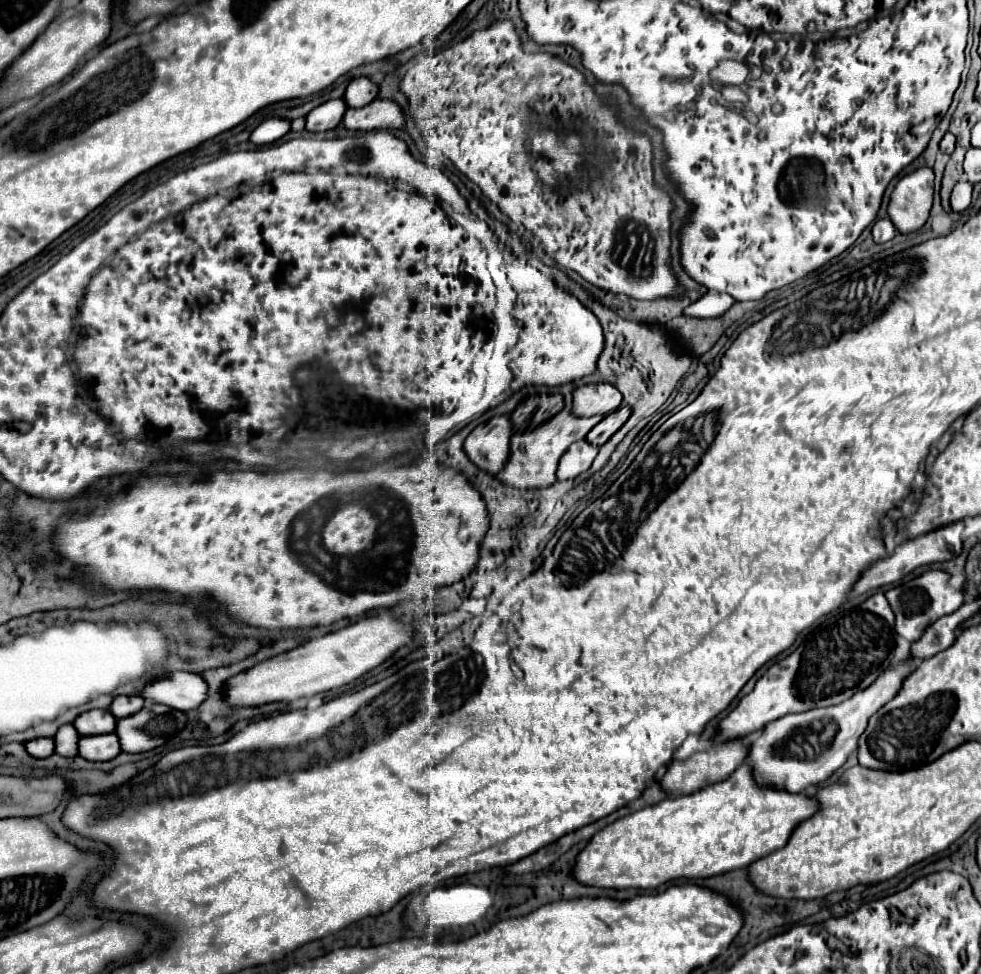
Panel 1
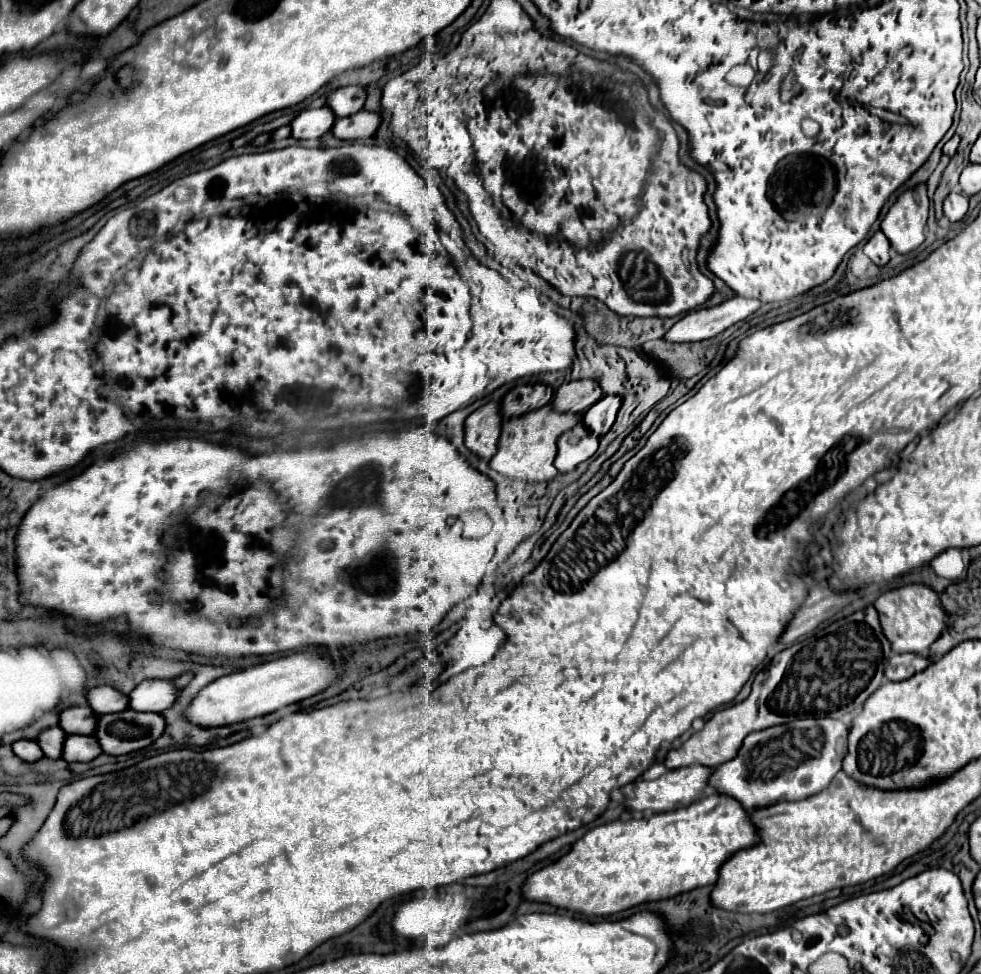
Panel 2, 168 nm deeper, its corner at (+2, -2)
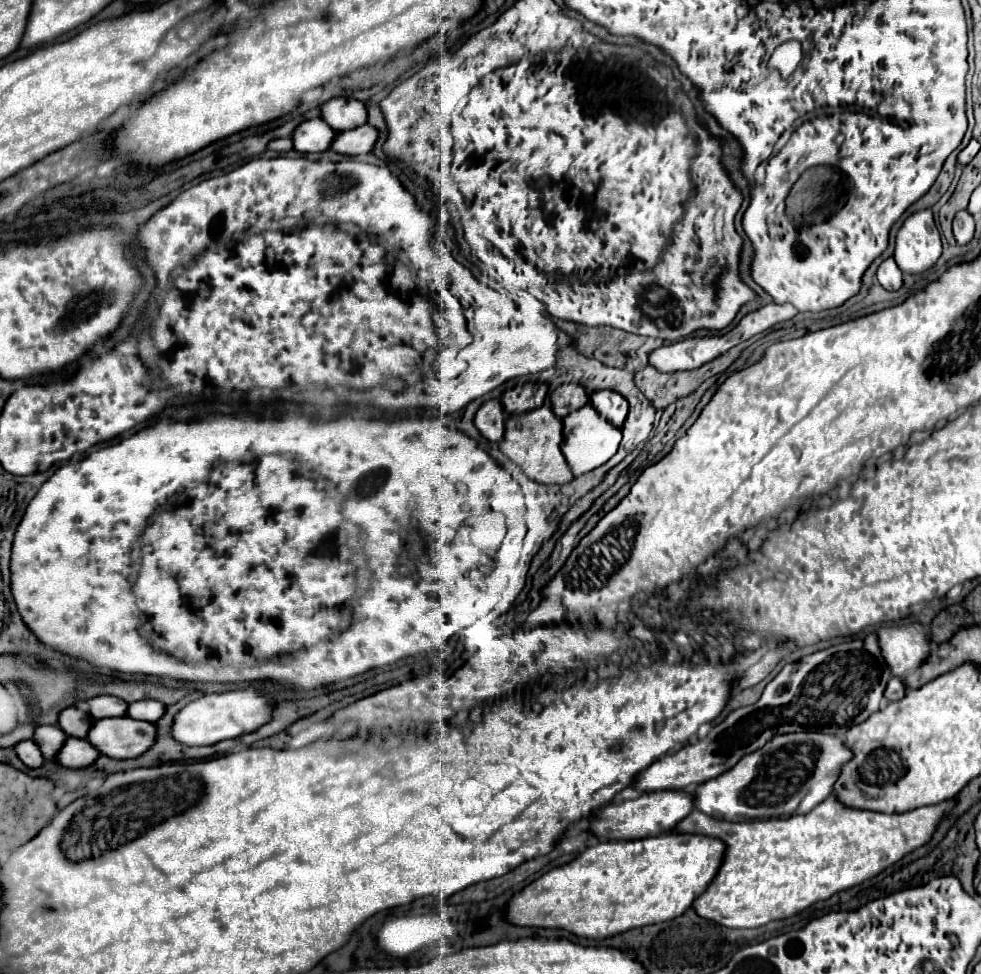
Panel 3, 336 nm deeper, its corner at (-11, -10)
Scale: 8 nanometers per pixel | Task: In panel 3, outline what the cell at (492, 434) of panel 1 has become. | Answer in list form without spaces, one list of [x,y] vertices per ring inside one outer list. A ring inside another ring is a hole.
[[[499,400],[485,402],[475,414],[475,426],[489,442],[499,444],[499,440],[503,440],[505,428],[505,412],[501,402]]]

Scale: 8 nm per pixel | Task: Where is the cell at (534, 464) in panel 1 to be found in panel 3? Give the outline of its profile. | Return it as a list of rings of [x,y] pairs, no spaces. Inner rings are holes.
[[[531,410],[527,414],[519,414],[519,416],[511,416],[505,424],[505,438],[499,444],[501,452],[515,462],[521,472],[539,482],[539,484],[567,484],[573,480],[573,474],[567,466],[567,460],[563,458],[563,452],[559,448],[559,444],[563,442],[563,424],[555,414],[539,414],[537,410]]]

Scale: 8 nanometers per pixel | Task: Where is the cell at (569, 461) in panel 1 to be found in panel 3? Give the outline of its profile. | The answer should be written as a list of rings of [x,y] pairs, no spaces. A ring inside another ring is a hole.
[[[587,404],[579,412],[571,412],[569,416],[563,418],[563,442],[561,442],[561,450],[563,450],[563,456],[565,456],[565,460],[567,460],[573,476],[587,474],[587,472],[599,468],[601,464],[605,464],[617,452],[619,440],[621,440],[621,430],[617,430],[605,418],[601,418],[593,410],[591,404]]]

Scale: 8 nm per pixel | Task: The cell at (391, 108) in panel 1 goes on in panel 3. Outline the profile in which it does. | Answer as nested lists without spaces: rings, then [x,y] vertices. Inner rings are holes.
[[[363,124],[359,128],[347,130],[347,132],[339,132],[335,136],[333,148],[339,154],[347,154],[347,156],[357,156],[357,154],[367,154],[373,150],[373,144],[377,140],[379,132],[371,126],[371,124]]]

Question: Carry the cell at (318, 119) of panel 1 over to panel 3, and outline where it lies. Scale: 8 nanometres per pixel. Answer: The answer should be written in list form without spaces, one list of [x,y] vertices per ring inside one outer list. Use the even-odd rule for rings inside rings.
[[[321,118],[305,120],[293,132],[293,146],[297,152],[323,152],[335,140],[335,130]]]

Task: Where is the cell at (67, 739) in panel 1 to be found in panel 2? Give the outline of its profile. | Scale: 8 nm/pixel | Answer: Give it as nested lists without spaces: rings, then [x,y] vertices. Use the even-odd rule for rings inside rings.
[[[54,726],[54,728],[46,728],[38,734],[36,742],[42,748],[44,756],[48,758],[60,758],[62,756],[62,740],[66,738],[66,734],[62,732],[62,728]]]

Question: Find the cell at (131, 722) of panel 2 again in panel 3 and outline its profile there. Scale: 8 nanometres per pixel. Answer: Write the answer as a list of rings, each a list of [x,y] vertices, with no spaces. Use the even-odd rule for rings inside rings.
[[[121,718],[95,720],[87,740],[105,756],[115,760],[137,758],[145,754],[157,738],[157,726],[151,722]]]

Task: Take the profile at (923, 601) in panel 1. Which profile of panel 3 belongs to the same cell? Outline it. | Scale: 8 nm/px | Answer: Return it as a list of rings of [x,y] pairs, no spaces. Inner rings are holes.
[[[911,622],[903,626],[881,626],[877,634],[883,658],[889,664],[893,676],[905,678],[909,672],[919,668],[923,660],[927,660],[931,636],[925,624]]]

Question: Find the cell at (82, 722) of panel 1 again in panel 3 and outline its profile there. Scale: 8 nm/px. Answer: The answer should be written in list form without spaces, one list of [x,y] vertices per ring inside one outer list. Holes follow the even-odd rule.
[[[65,708],[61,714],[59,714],[59,728],[67,734],[67,736],[73,736],[73,738],[85,738],[87,732],[91,730],[91,716],[79,708]]]

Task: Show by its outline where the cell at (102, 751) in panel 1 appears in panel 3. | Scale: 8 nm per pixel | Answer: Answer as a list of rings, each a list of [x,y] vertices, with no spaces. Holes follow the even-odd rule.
[[[67,738],[55,762],[65,768],[87,768],[99,758],[99,750],[89,740]]]

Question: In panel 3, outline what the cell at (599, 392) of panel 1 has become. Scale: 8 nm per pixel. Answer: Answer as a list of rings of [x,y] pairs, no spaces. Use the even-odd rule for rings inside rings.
[[[563,384],[551,394],[553,412],[559,418],[565,418],[567,414],[583,408],[583,404],[589,404],[589,392],[581,384]]]

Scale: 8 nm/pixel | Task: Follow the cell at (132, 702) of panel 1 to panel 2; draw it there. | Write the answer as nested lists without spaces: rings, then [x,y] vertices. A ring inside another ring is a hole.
[[[96,686],[90,688],[86,692],[86,700],[90,704],[90,708],[96,714],[110,714],[110,712],[122,712],[128,708],[128,696],[124,696],[122,692],[118,692],[112,686]]]

